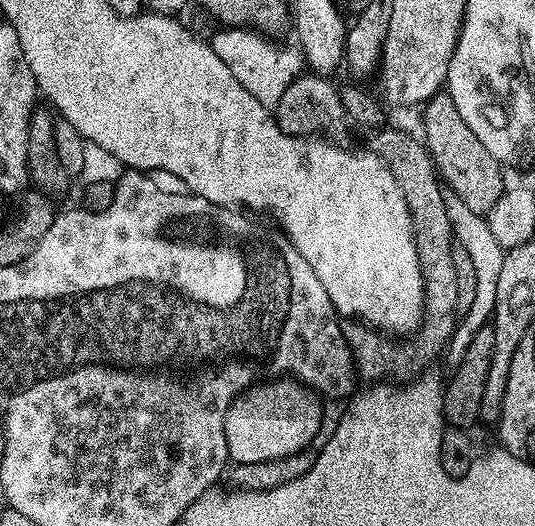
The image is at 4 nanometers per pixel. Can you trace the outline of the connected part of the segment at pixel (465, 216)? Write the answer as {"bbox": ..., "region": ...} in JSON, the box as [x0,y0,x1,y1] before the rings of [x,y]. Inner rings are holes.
{"bbox":[443,191,505,367],"region":[[[450,191],[444,192],[443,198],[454,240],[461,247],[465,247],[465,252],[469,255],[469,265],[477,279],[477,291],[473,295],[473,303],[469,303],[469,307],[462,310],[461,320],[456,324],[455,334],[451,336],[451,341],[445,350],[448,366],[454,367],[461,363],[461,359],[465,359],[465,351],[469,351],[469,343],[473,343],[473,335],[477,335],[477,331],[481,331],[481,327],[488,324],[494,314],[497,303],[497,275],[501,275],[501,263],[505,251],[499,246],[497,239],[493,239],[493,231],[489,231],[484,214],[469,211],[469,207],[465,207],[465,203],[461,203],[461,199],[457,199],[457,195]]]}

